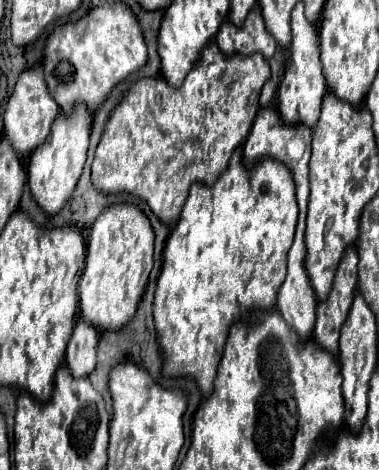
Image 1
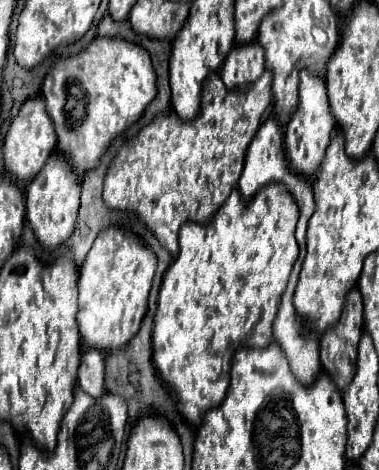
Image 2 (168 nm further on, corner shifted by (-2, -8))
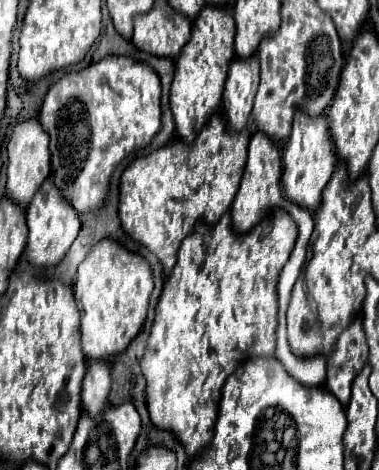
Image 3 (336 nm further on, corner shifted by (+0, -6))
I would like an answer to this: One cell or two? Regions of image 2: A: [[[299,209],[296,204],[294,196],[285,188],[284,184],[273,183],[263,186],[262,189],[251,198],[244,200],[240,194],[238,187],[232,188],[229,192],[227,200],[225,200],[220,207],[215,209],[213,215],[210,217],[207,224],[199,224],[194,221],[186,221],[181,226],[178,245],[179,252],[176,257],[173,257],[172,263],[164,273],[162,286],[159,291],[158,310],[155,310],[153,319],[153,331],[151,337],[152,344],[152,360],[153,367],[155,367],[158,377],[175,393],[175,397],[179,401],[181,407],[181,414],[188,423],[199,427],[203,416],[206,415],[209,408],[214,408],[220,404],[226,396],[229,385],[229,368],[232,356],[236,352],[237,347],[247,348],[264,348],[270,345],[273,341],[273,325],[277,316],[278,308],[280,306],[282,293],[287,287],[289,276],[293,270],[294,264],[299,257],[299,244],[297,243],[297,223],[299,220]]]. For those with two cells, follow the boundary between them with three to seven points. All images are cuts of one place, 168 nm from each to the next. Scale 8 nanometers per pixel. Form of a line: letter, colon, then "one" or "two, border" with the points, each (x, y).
A: one

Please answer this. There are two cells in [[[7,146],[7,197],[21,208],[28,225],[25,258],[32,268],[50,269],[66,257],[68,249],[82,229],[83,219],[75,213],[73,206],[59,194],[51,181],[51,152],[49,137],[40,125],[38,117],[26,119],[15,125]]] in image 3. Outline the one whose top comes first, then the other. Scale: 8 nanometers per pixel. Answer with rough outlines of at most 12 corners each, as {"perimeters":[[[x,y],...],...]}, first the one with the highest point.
{"perimeters":[[[38,117],[15,125],[7,146],[7,197],[21,208],[51,175]],[[46,179],[31,205],[25,258],[50,269],[83,219]]]}

